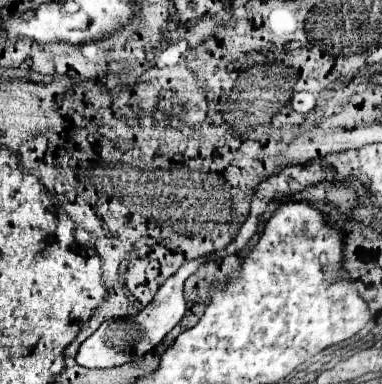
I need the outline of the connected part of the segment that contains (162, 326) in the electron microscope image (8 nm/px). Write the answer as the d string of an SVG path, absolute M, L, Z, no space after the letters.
M197 258L191 260L187 264L183 264L173 276L169 276L161 288L157 290L157 294L153 296L153 300L149 302L147 308L143 308L137 316L133 318L117 318L117 320L105 320L79 348L77 352L77 364L85 366L85 368L113 368L125 362L133 362L139 356L147 354L151 348L155 348L167 332L173 330L175 324L179 324L179 320L185 314L185 300L183 300L183 282L187 280L187 276L191 276L203 262L207 262L207 258Z

